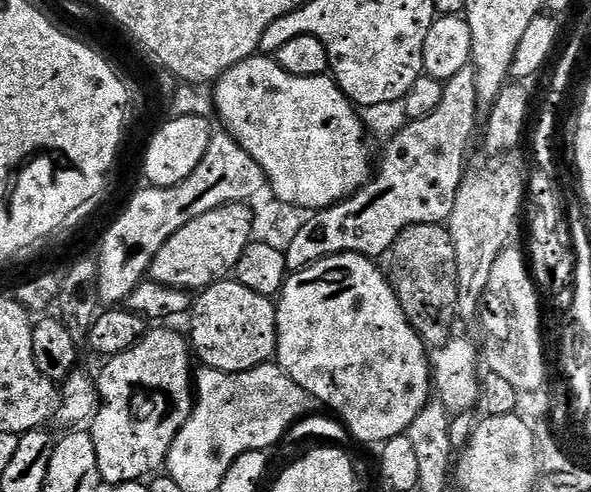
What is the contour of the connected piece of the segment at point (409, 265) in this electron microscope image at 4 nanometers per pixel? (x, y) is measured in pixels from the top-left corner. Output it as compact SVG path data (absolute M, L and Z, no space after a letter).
M442 224L408 226L389 252L389 273L404 315L428 348L446 347L457 322L458 261L448 228Z

